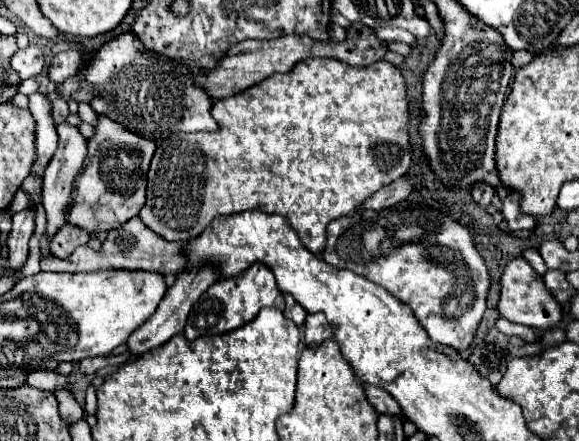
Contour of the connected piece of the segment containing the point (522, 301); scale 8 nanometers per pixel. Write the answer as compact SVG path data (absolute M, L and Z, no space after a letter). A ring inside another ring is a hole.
M517 257L507 263L501 275L501 289L499 289L499 301L497 301L497 313L499 317L511 319L511 323L535 327L535 329L551 329L561 319L561 307L547 291L543 277L533 271L533 267L523 259Z

